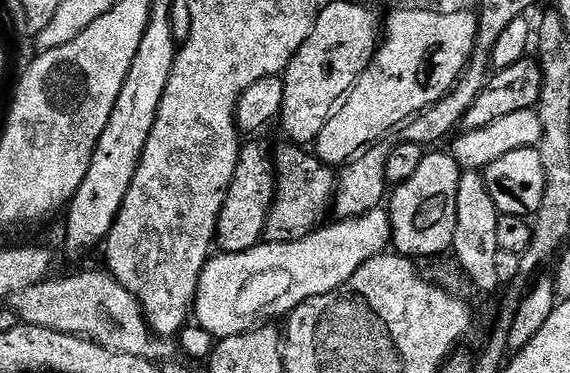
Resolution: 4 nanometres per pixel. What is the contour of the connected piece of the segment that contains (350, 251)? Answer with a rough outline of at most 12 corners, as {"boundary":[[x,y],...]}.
{"boundary":[[390,213],[215,254],[192,315],[215,340],[332,293],[392,243]]}

